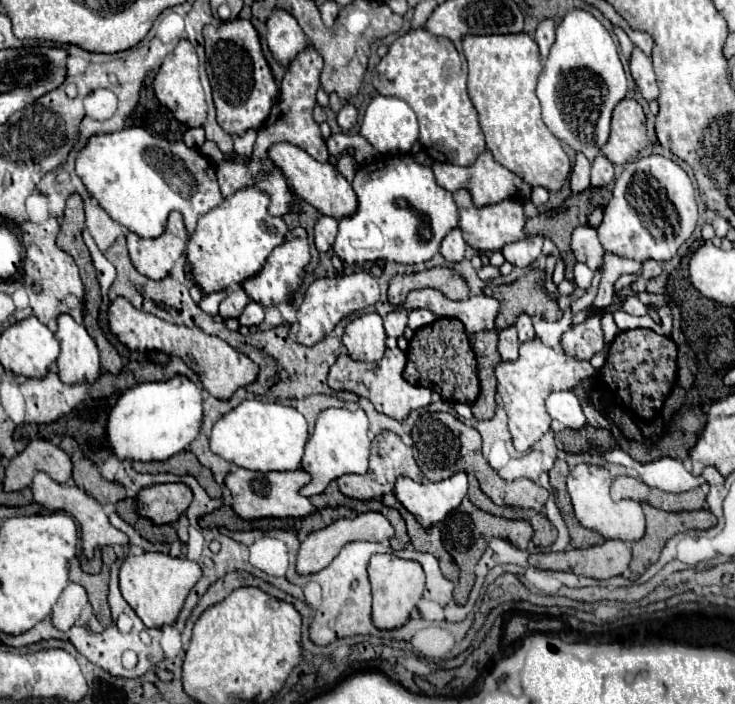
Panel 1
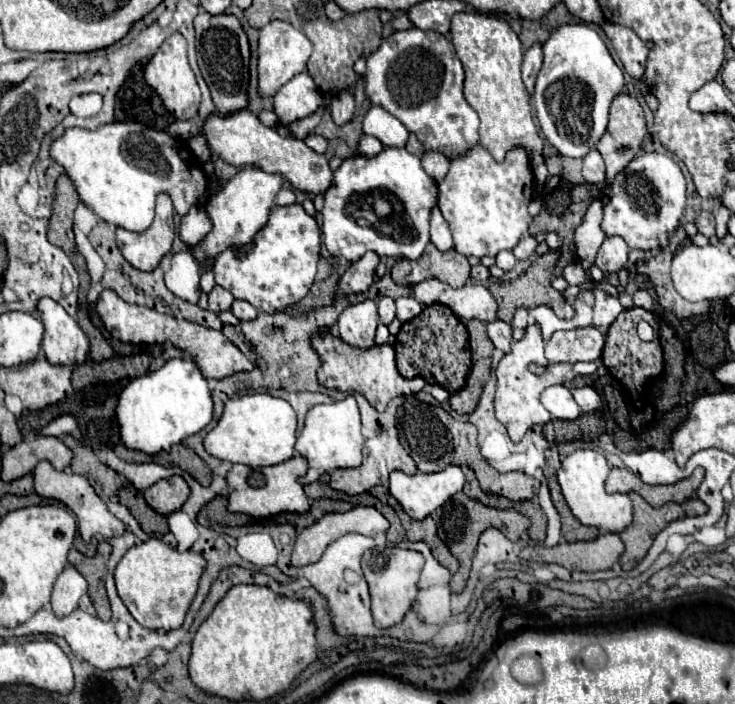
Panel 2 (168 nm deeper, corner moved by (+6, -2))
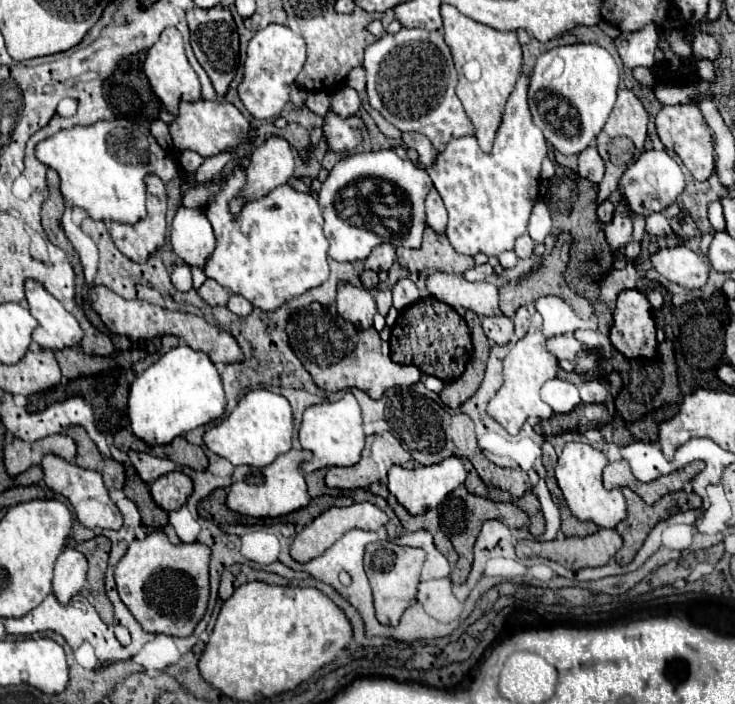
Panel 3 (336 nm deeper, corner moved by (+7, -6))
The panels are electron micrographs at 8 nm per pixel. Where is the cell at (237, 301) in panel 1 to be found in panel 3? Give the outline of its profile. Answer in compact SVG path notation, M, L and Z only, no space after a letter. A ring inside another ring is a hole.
M207 279L203 283L203 287L199 289L199 295L209 305L221 305L221 307L225 307L227 301L229 301L229 291L223 289L217 281L211 281L211 279Z

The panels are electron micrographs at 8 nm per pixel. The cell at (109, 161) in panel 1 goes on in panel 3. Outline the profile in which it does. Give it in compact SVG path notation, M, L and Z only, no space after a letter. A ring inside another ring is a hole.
M115 119L97 121L89 127L71 127L55 133L35 147L37 159L55 169L61 177L65 201L81 207L91 219L135 225L147 217L147 175L157 175L163 183L183 181L185 171L177 159L165 151L145 123Z

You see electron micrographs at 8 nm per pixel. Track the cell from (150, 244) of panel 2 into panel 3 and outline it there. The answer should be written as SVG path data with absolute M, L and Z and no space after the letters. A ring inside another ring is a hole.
M147 177L147 217L139 225L111 223L111 239L117 249L135 263L145 263L165 245L167 191L159 177Z

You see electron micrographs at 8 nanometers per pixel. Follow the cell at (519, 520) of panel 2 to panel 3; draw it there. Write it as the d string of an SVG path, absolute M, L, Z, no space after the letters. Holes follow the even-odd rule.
M463 485L457 487L453 493L449 493L447 499L437 507L437 511L439 511L441 531L451 539L451 543L453 543L457 555L459 555L459 561L457 561L453 573L451 573L451 581L457 583L457 585L461 585L461 583L467 581L467 575L469 575L471 563L473 563L473 545L475 545L475 539L477 539L477 535L481 531L481 525L487 519L499 519L499 521L505 519L505 525L509 529L523 529L523 525L529 523L527 513L523 513L513 503L495 503L495 501L471 495L471 493L467 493L467 489Z

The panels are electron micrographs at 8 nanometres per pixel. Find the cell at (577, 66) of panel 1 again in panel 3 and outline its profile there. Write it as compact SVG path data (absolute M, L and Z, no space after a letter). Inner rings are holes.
M575 43L545 51L531 73L529 109L545 139L563 155L579 155L595 143L619 89L619 67L607 49L595 43Z

